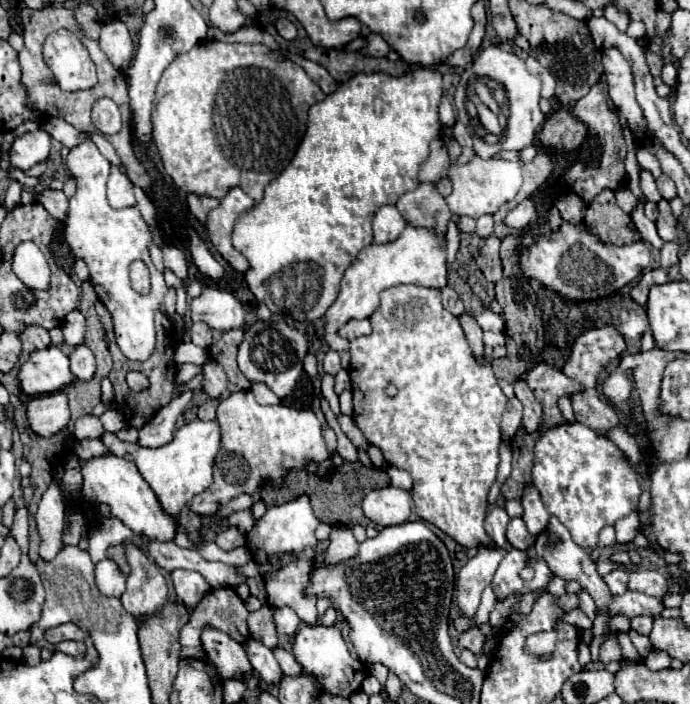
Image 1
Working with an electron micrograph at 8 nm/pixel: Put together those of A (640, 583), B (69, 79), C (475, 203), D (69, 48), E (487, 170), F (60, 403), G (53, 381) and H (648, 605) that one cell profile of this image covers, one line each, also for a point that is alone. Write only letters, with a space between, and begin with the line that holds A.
A
B D
C E
F
G
H

